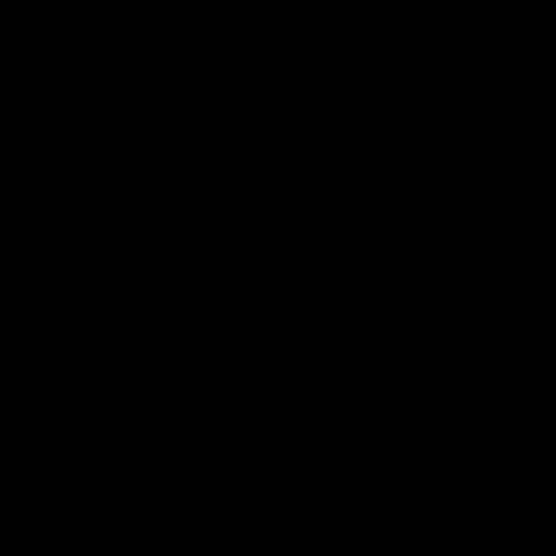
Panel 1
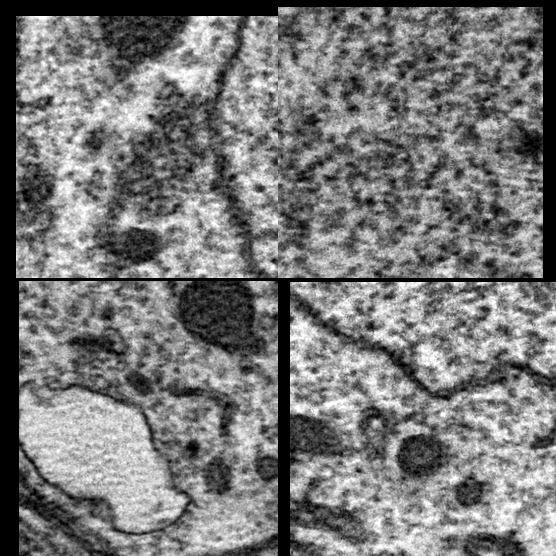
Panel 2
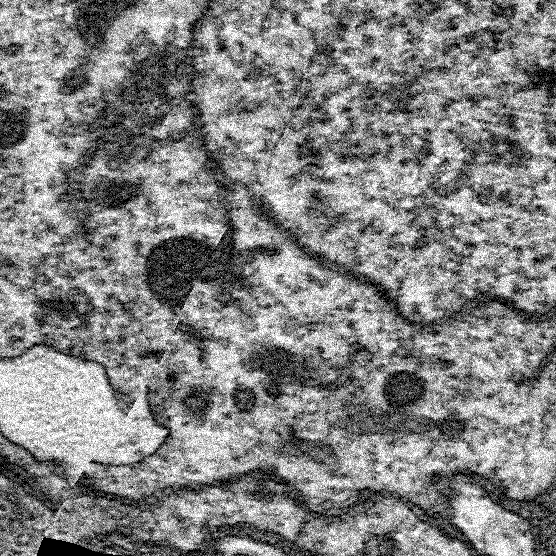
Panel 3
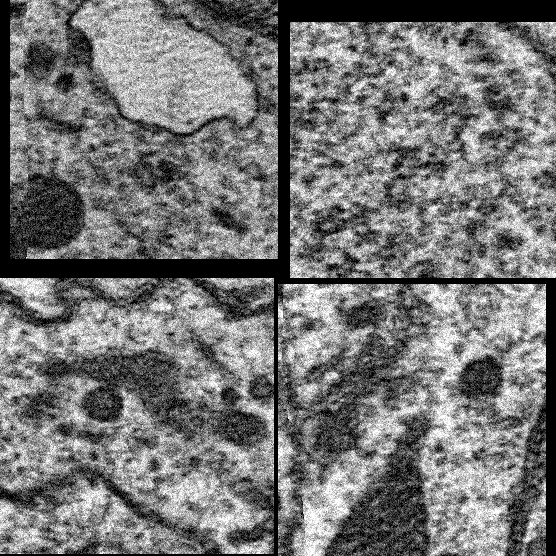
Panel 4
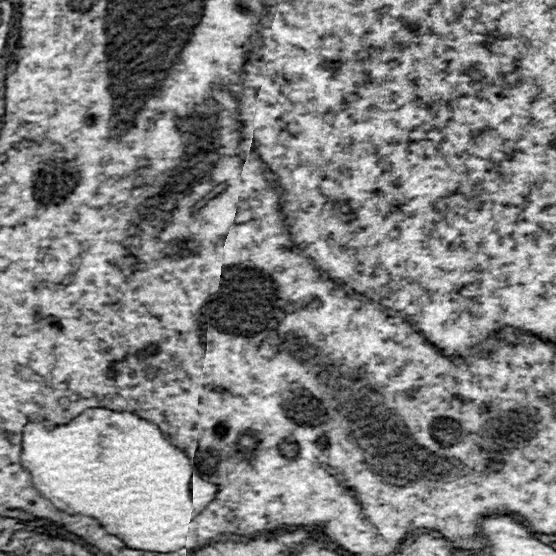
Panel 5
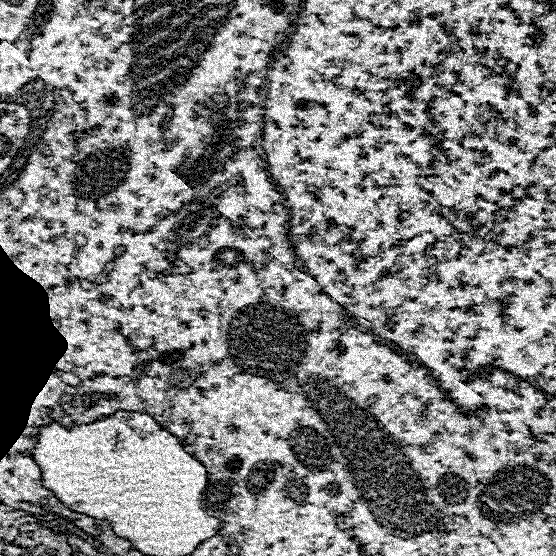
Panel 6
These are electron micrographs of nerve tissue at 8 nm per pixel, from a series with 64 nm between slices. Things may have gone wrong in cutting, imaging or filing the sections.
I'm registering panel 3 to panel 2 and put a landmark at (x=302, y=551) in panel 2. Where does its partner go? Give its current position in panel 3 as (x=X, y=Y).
(x=285, y=485)

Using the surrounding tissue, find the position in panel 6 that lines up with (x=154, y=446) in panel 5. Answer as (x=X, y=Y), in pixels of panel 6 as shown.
(x=170, y=452)

